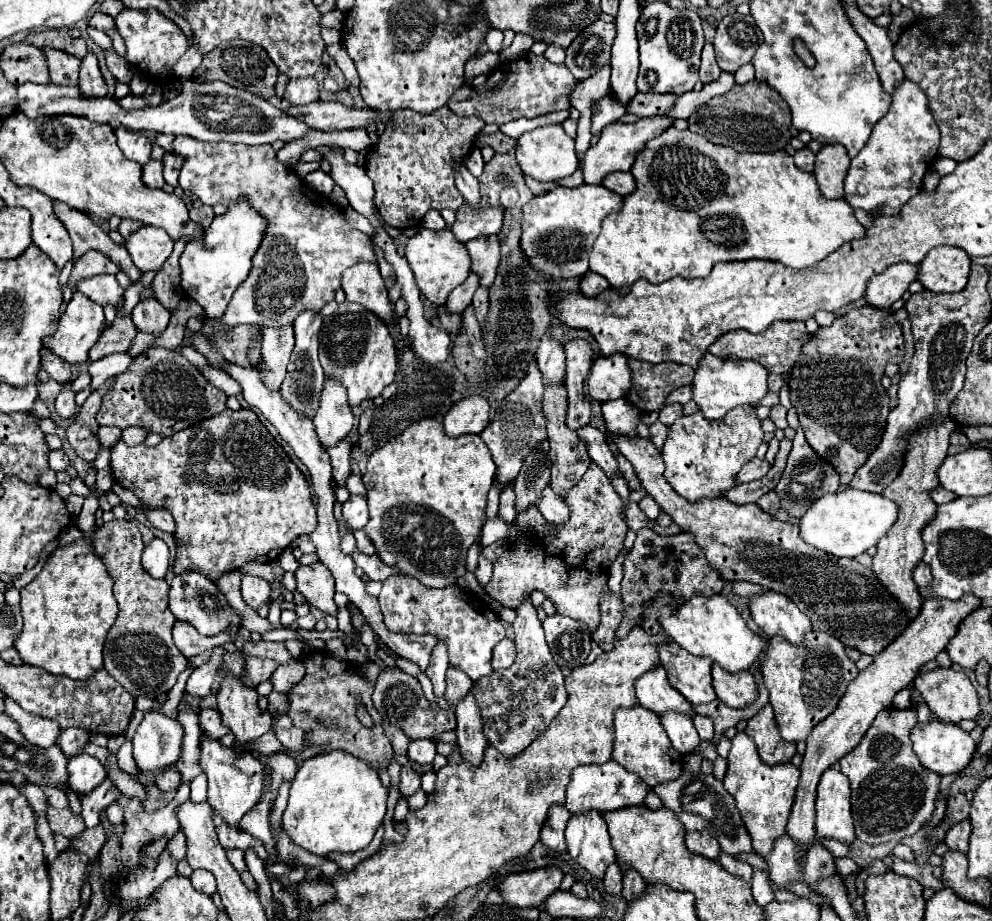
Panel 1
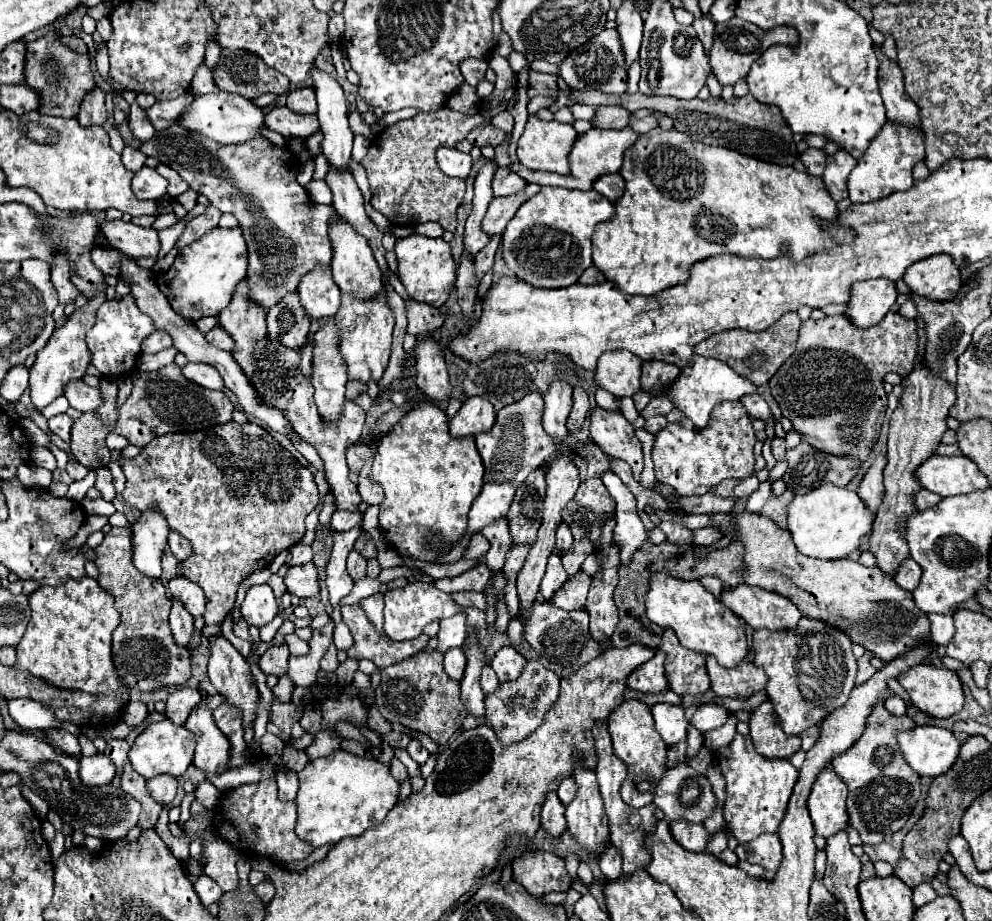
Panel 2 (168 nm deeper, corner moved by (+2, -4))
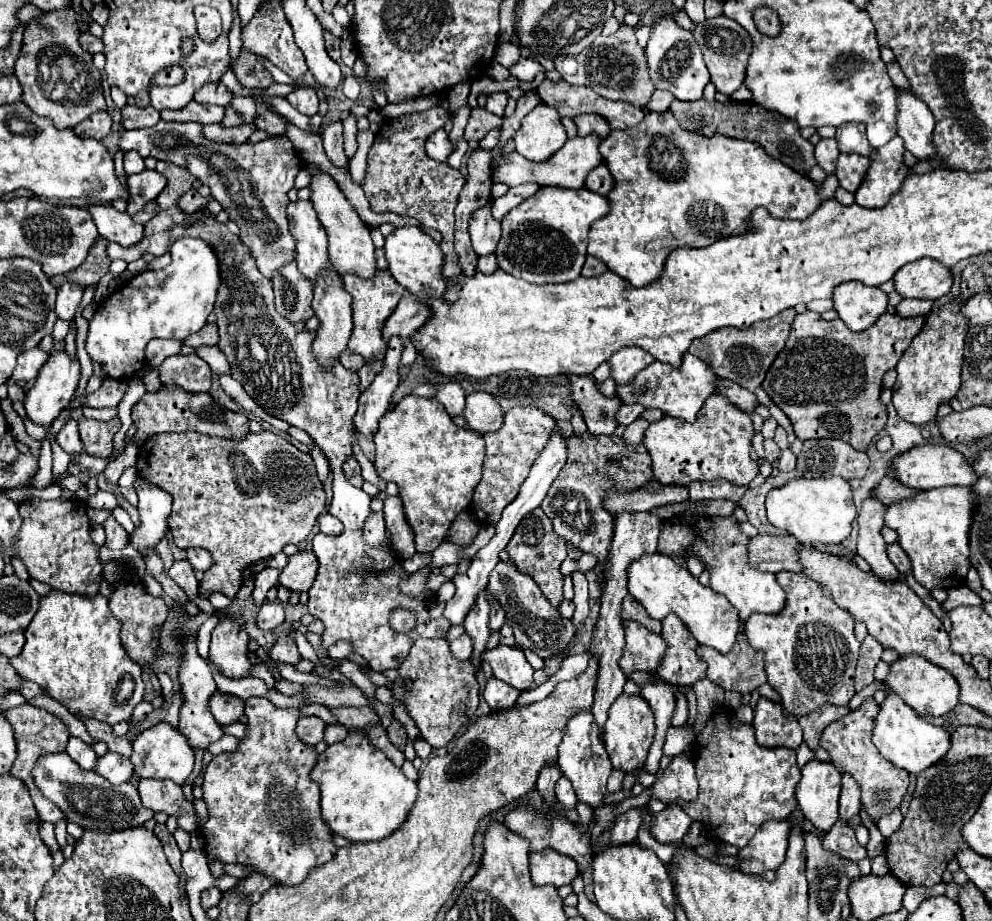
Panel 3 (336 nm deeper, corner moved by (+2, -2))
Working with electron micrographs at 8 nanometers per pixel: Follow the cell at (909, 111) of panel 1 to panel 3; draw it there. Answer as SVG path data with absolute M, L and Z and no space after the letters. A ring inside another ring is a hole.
M894 136L886 146L874 150L866 176L856 190L856 204L864 208L882 208L902 186L908 176L904 164L904 142Z

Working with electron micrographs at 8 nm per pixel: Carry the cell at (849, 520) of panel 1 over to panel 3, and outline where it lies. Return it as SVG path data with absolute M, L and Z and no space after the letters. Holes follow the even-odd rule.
M842 476L834 478L796 478L786 486L768 492L766 496L768 522L776 528L786 530L804 546L818 544L840 544L852 532L852 522L856 520L856 506L852 500L850 484Z

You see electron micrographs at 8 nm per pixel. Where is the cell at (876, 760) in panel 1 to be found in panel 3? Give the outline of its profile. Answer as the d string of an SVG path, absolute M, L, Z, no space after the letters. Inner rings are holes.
M866 698L856 710L852 710L848 716L832 722L820 738L820 746L824 750L828 750L832 764L842 772L842 774L850 774L860 790L862 790L862 808L866 810L866 814L872 818L874 824L878 824L878 820L894 810L900 808L906 792L908 792L908 772L896 768L892 762L888 762L878 748L872 744L872 732L876 726L876 716L880 712L880 706L876 704L874 698Z

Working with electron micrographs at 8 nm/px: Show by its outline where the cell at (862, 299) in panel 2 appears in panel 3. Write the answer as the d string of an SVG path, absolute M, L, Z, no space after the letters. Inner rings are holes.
M862 282L840 284L832 300L838 316L854 332L870 328L888 308L888 294L878 286L866 286Z

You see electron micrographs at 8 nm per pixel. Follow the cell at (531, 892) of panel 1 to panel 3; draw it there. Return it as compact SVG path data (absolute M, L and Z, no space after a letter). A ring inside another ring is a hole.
M542 850L530 854L530 876L534 886L554 884L556 888L570 884L578 874L578 866L570 856L558 854L556 850Z

